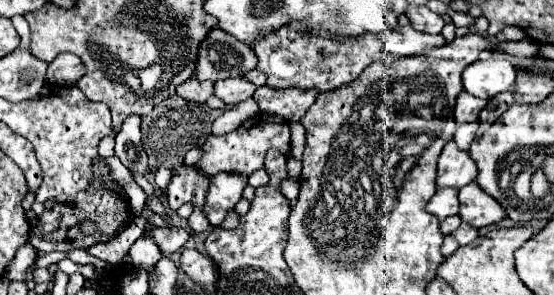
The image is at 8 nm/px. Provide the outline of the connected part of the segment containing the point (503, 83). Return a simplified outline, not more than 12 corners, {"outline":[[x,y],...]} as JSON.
{"outline":[[477,60],[463,88],[489,100],[515,84],[507,60]]}

